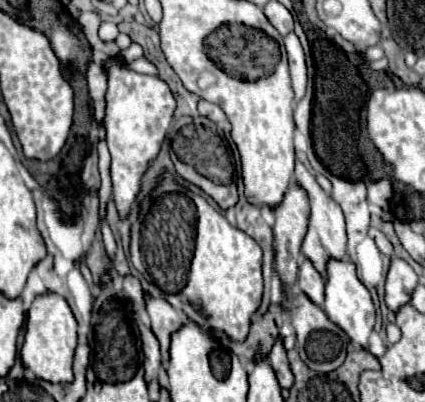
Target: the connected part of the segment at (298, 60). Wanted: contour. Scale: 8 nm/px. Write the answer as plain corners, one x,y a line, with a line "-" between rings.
289,33
285,37
285,49
289,57
289,71
291,71
295,101
301,101
301,97
305,95
305,85
307,85
307,67
305,67
305,55
303,55
301,43
295,33

